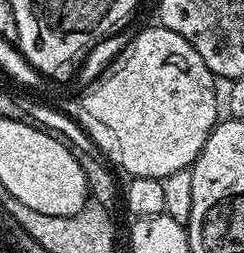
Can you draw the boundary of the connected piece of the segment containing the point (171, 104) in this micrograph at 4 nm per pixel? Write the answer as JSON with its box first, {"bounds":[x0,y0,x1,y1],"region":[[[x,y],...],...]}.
{"bounds":[82,24,220,178],"region":[[[153,24],[142,30],[118,55],[114,63],[98,78],[98,83],[82,98],[82,110],[98,126],[103,126],[118,145],[118,158],[127,175],[139,178],[167,178],[172,172],[190,170],[200,156],[208,136],[220,121],[218,94],[214,91],[214,74],[200,60],[200,52],[176,32]]]}

